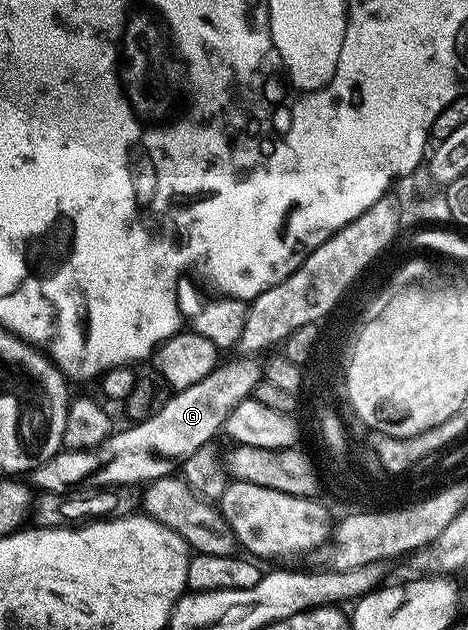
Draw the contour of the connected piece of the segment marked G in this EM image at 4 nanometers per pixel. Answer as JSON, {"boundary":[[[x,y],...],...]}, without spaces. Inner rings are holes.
{"boundary":[[[252,357],[225,362],[198,384],[174,391],[153,416],[127,424],[124,430],[116,429],[101,444],[88,450],[60,450],[45,460],[45,464],[30,471],[30,485],[44,494],[66,496],[80,488],[135,488],[135,485],[174,475],[177,470],[174,458],[184,460],[204,449],[206,442],[223,430],[229,412],[233,412],[241,400],[254,395],[260,380],[260,363],[255,363]]]}

